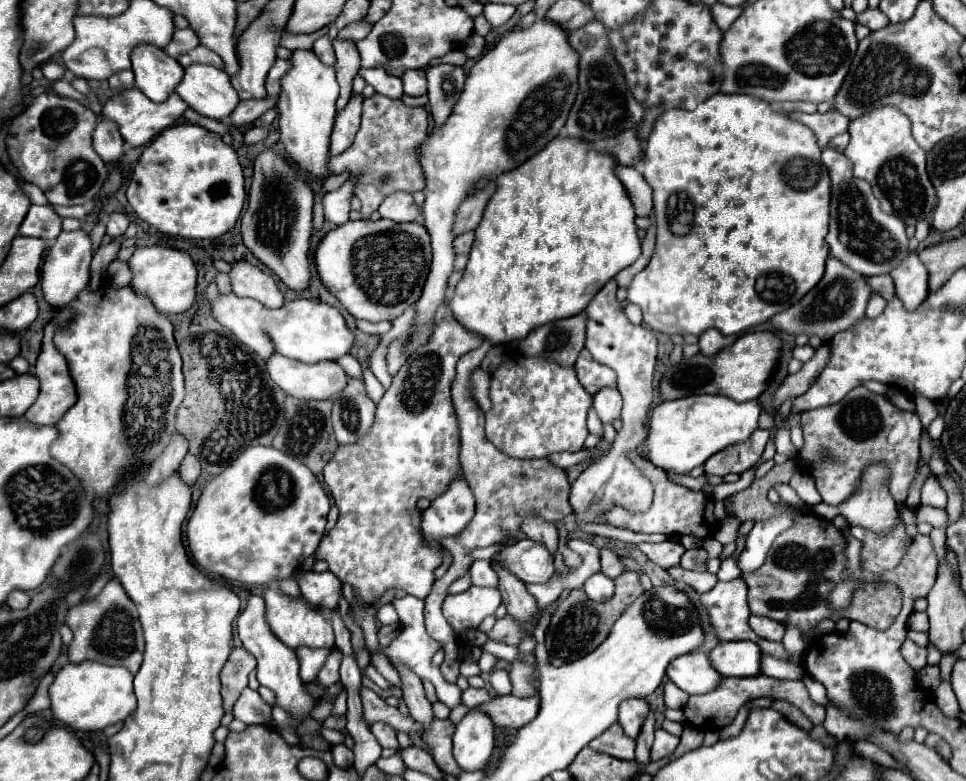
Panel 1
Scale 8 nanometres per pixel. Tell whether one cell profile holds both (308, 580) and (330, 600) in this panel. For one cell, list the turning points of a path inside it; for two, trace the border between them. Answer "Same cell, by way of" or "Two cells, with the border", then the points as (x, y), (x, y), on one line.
Same cell, by way of (321, 582), (334, 596)

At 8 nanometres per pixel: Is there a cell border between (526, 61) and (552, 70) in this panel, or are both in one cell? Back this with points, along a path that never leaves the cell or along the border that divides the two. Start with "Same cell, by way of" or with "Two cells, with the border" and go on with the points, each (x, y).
Same cell, by way of (538, 58)

